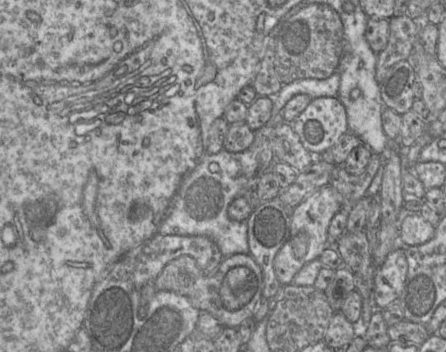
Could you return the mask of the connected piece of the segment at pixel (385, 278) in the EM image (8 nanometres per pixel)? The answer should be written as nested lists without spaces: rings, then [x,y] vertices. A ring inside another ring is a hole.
[[[397,246],[385,261],[376,266],[374,275],[374,302],[376,309],[383,310],[397,302],[403,291],[408,271],[405,248]]]

